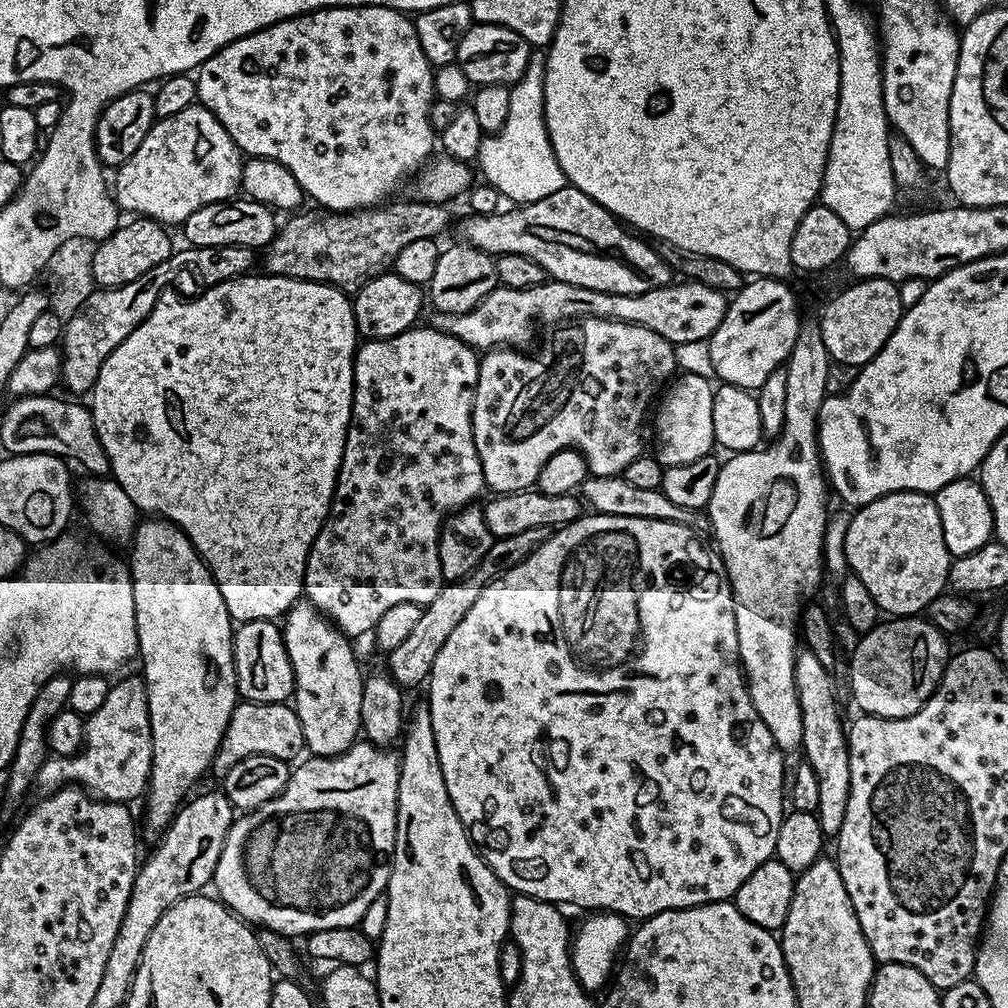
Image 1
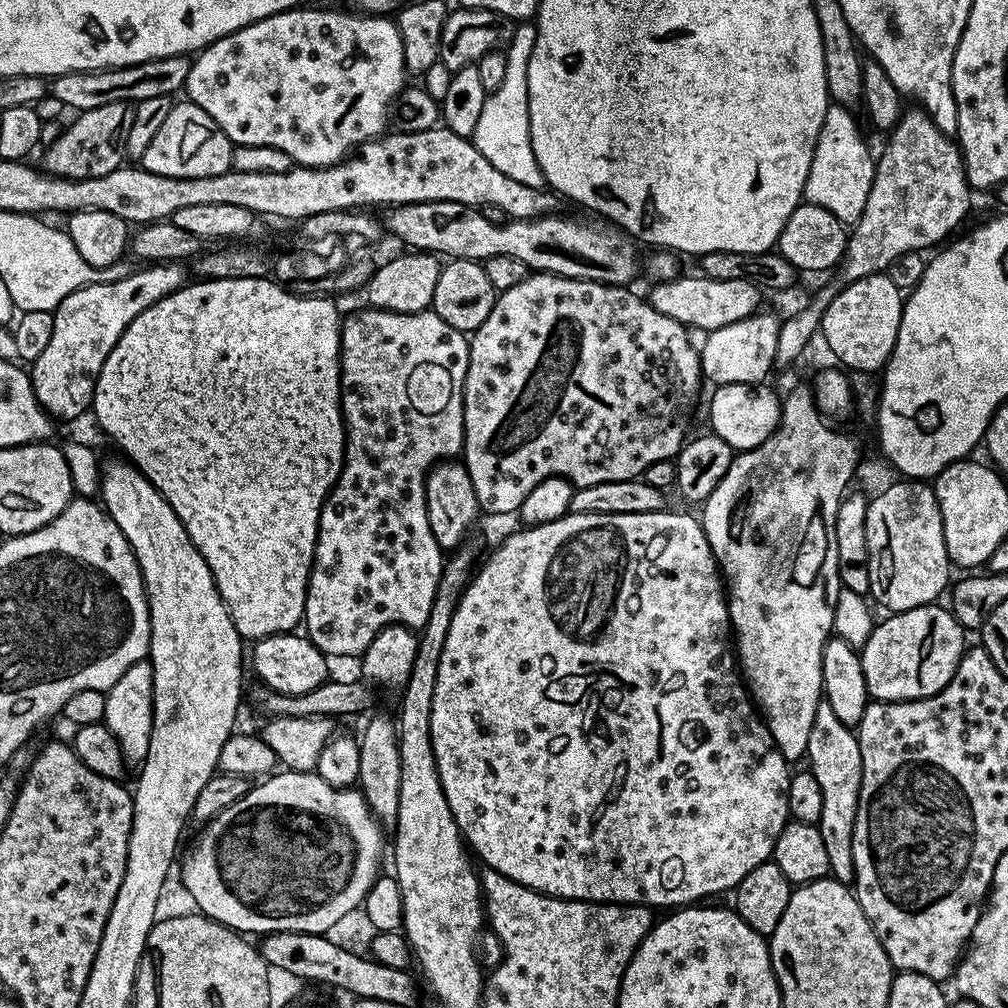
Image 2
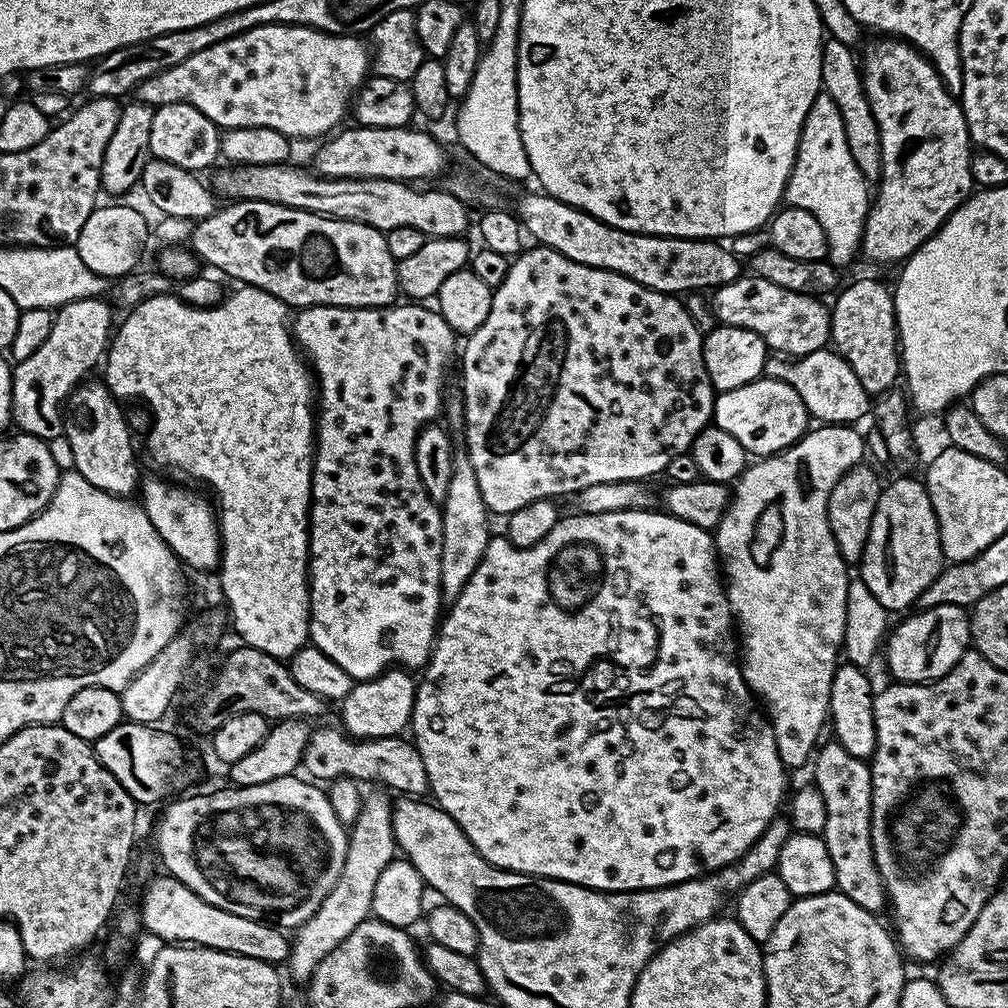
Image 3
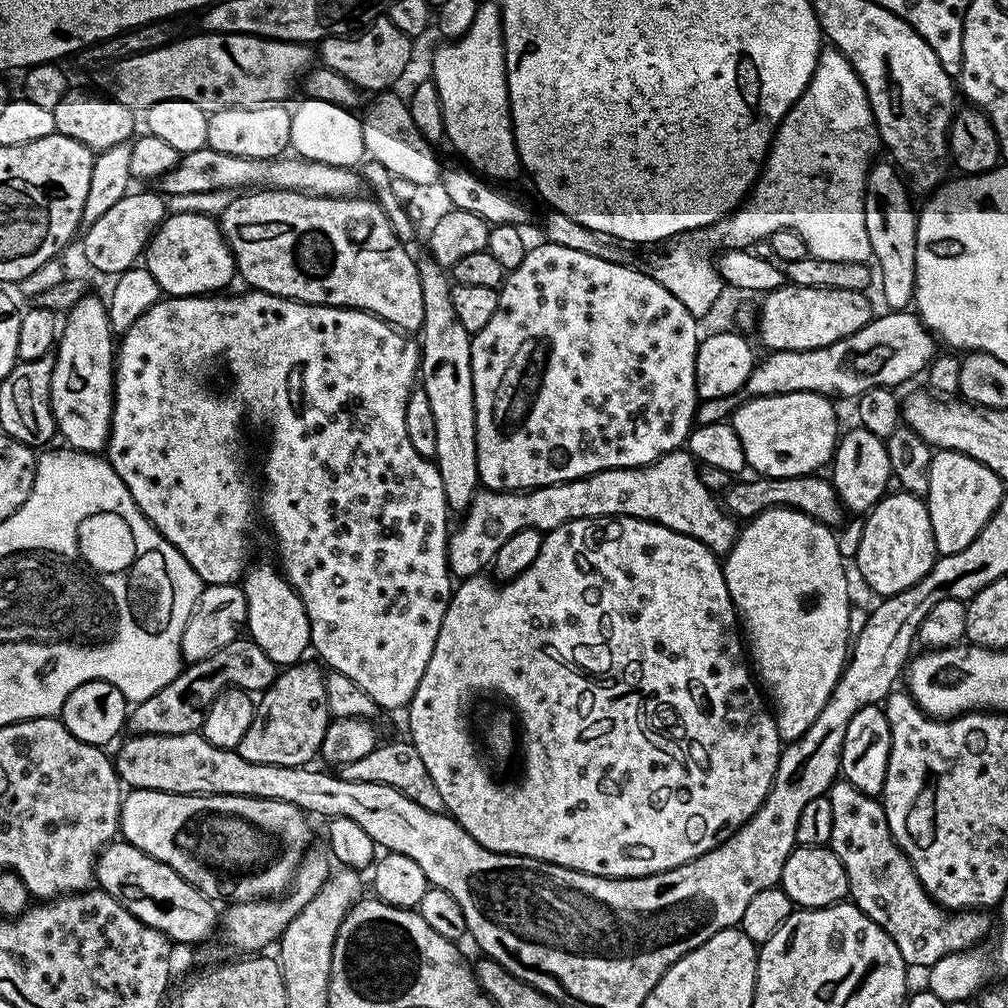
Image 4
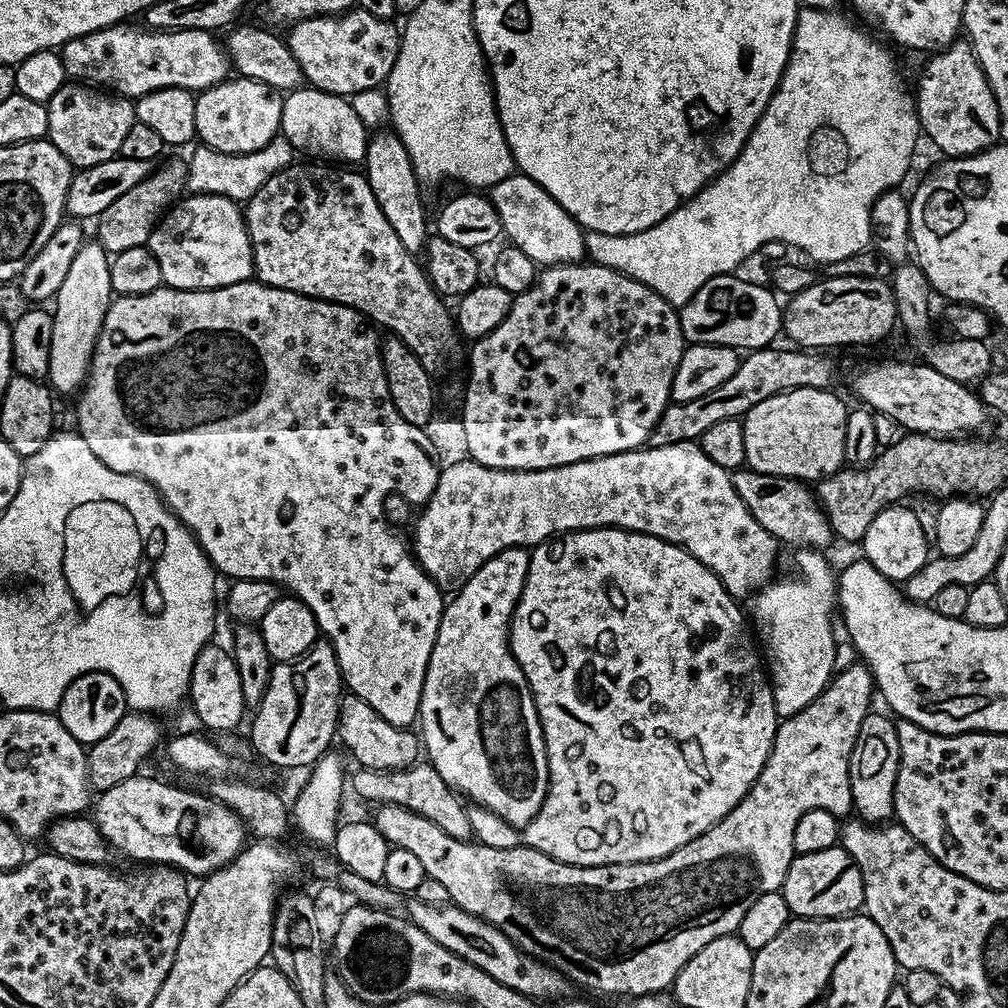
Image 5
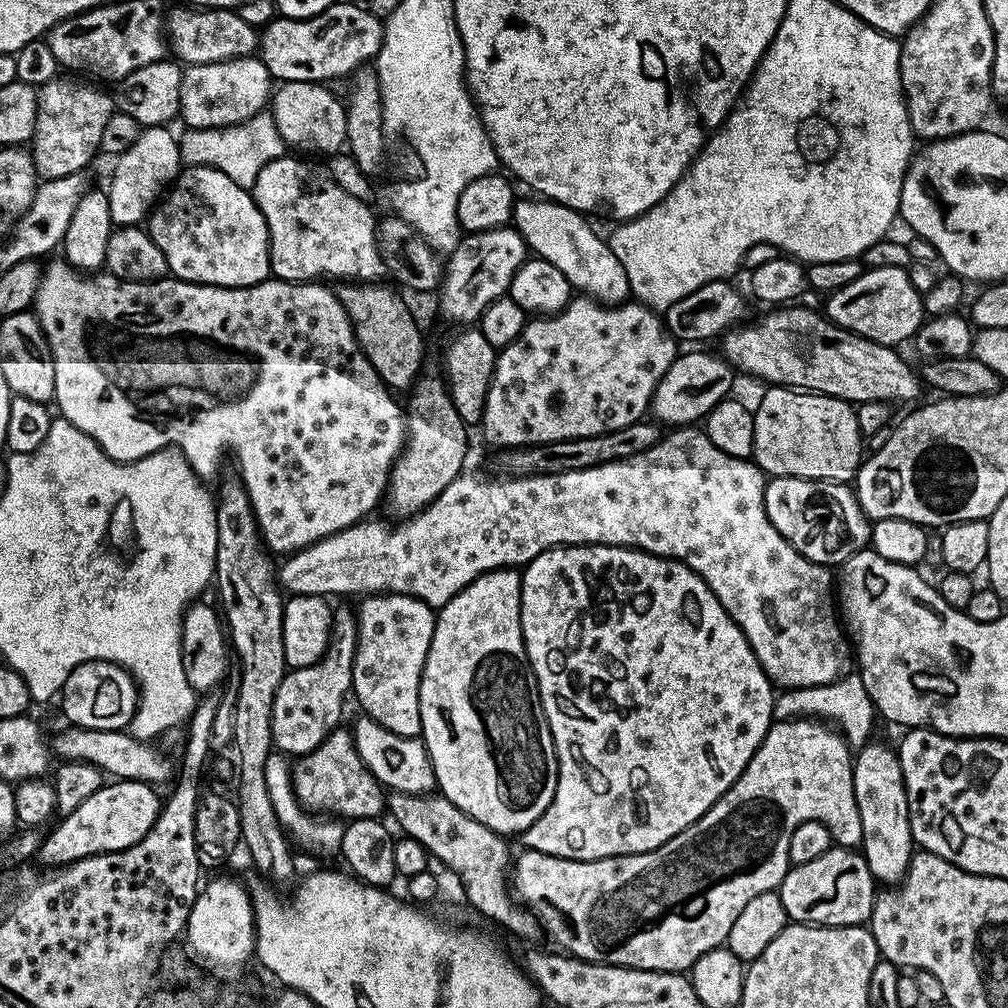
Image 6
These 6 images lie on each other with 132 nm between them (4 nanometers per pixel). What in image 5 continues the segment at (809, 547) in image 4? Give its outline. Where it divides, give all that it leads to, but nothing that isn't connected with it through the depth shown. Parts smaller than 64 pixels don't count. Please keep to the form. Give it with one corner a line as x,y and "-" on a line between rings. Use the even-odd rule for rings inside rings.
800,550
795,554
800,576
769,582
751,597
752,616
756,619
754,632
767,663
773,664
770,683
776,715
780,718
798,714
798,710
810,706
836,668
838,636
832,633
832,611
835,613
838,608
838,580
834,568
832,572
823,551

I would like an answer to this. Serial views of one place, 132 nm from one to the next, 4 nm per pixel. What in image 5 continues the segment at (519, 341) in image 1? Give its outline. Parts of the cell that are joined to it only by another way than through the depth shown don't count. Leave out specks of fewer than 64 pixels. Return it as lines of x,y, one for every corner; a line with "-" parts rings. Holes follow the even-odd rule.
828,276
783,305
783,335
804,350
832,350
847,344
874,344
897,327
892,285
878,278

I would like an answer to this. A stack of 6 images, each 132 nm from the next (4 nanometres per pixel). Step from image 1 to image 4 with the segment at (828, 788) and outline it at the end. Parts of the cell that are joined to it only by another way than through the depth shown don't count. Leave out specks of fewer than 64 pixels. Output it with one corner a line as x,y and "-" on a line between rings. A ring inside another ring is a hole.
843,778
837,779
826,795
830,798
831,808
834,809
834,830
830,830
828,844
846,870
848,896
851,903
862,909
889,936
894,946
898,946
898,954
902,954
904,963
909,966
917,964
921,970
924,970
934,962
938,962
938,958
946,958
946,954
975,949
979,945
976,943
988,932
989,913
984,910
951,912
941,908
928,895
914,866
908,861
907,854
896,845
890,834
883,803
877,797
862,794
862,790
850,786
850,782

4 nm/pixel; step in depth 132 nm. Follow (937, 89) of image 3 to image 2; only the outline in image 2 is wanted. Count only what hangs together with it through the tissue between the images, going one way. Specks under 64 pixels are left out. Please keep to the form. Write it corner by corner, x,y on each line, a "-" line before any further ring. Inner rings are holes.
905,111
896,127
887,133
888,145
876,160
876,173
870,186
870,198
866,198
866,210
862,210
851,229
848,248
835,273
836,280
822,285
805,308
798,309
788,321
785,319
781,323
775,362
777,369
790,367
807,350
812,335
820,332
820,323
830,302
834,302
844,285
887,273
895,260
911,252
943,245
963,222
974,192
968,187
960,145
949,133
938,130
927,112
915,111

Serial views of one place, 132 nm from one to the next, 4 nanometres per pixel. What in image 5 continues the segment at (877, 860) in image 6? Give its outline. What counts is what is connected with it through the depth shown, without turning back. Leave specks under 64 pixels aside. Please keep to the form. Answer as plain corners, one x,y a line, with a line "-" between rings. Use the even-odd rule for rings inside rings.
877,710
869,711
858,726
858,738
850,754
850,794
855,815
865,824
877,826
891,821
894,816
894,786
900,765
900,747
896,733
896,720
891,715
883,716

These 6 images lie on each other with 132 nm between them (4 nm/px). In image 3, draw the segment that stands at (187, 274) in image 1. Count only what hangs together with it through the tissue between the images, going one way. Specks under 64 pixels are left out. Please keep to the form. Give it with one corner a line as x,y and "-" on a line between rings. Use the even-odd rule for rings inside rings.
104,298
74,300
65,304
53,315
52,329
46,342
42,342
42,346
38,346
38,350
34,350
30,358
19,361
12,368
12,418
15,427
20,427
17,429
21,433
37,436
38,439
46,441
64,435
66,401
71,397
72,390
80,387
87,377
84,375
95,364
97,367
101,363
102,353
110,343
110,329
113,327
112,315
114,315
114,309
111,303

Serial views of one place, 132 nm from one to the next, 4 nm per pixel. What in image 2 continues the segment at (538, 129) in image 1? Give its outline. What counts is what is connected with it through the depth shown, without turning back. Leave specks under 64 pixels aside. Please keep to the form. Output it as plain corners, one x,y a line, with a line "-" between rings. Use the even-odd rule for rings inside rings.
520,22
513,28
516,29
512,32
512,41
506,45
506,78
502,78
502,86
498,86
498,90
488,93
482,106
482,114
478,117
478,126
474,126
474,134
470,139
482,154
482,158
494,165
494,170
502,170
502,174
514,178
514,182
522,182
522,186
543,188
546,181
534,158
528,109
528,67
530,54
534,54
536,25
532,22

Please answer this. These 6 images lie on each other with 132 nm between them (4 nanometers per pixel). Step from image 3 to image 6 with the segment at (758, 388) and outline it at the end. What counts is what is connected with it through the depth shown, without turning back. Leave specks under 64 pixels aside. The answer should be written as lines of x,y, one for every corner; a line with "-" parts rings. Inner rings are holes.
772,386
767,389
768,393
760,400
760,405
755,405
754,415
754,453
755,463
758,465
761,472
775,476
800,476
806,480
824,480
824,481
839,481
848,482
855,477
857,470
862,463
862,455
860,456
860,448
862,452
862,437
860,427
858,426
858,418
856,417
856,408
849,401
839,400
833,396
821,396
814,392
806,392
803,390
793,390
783,386

